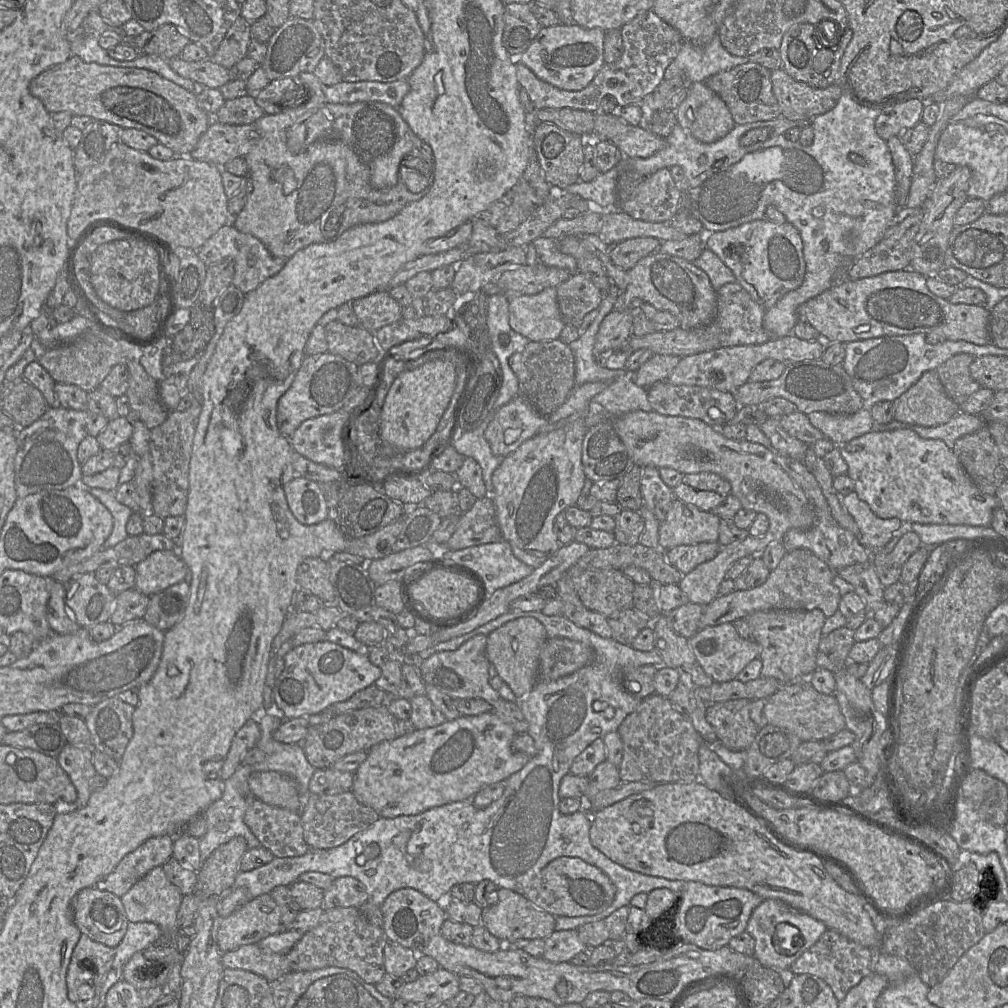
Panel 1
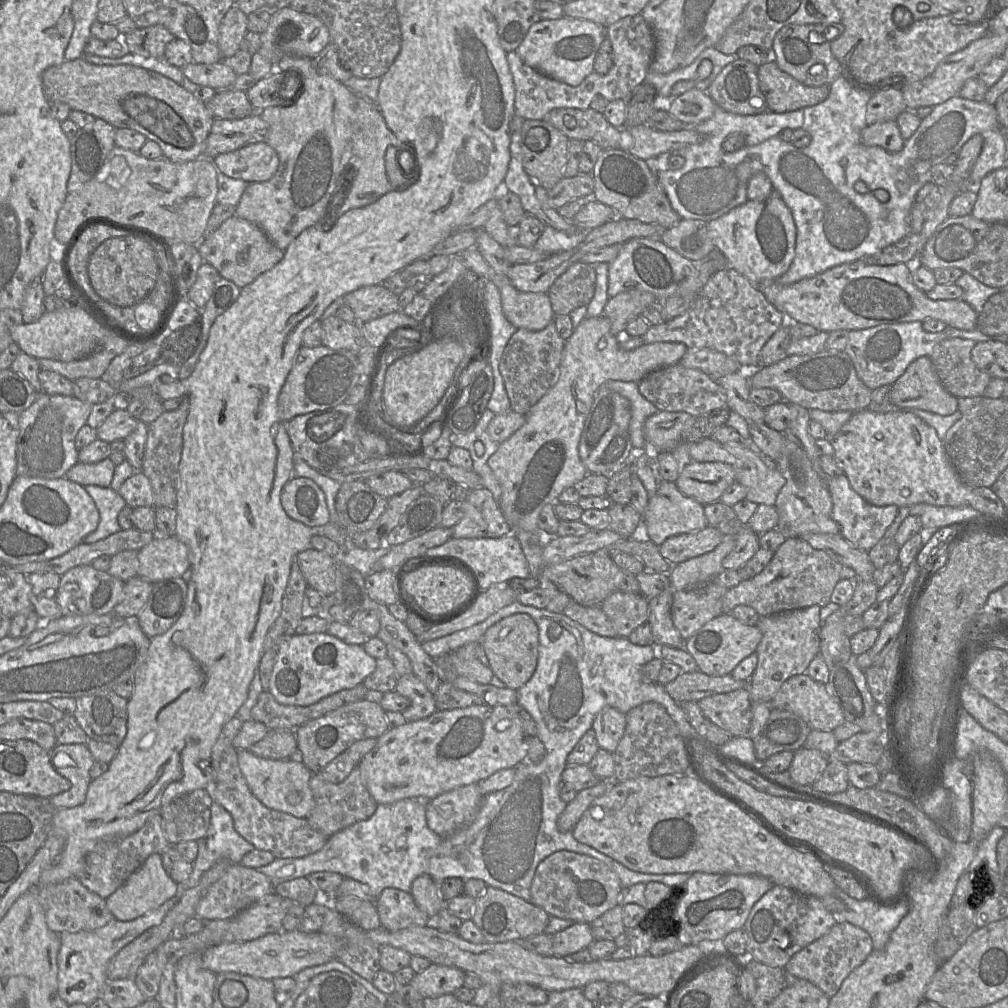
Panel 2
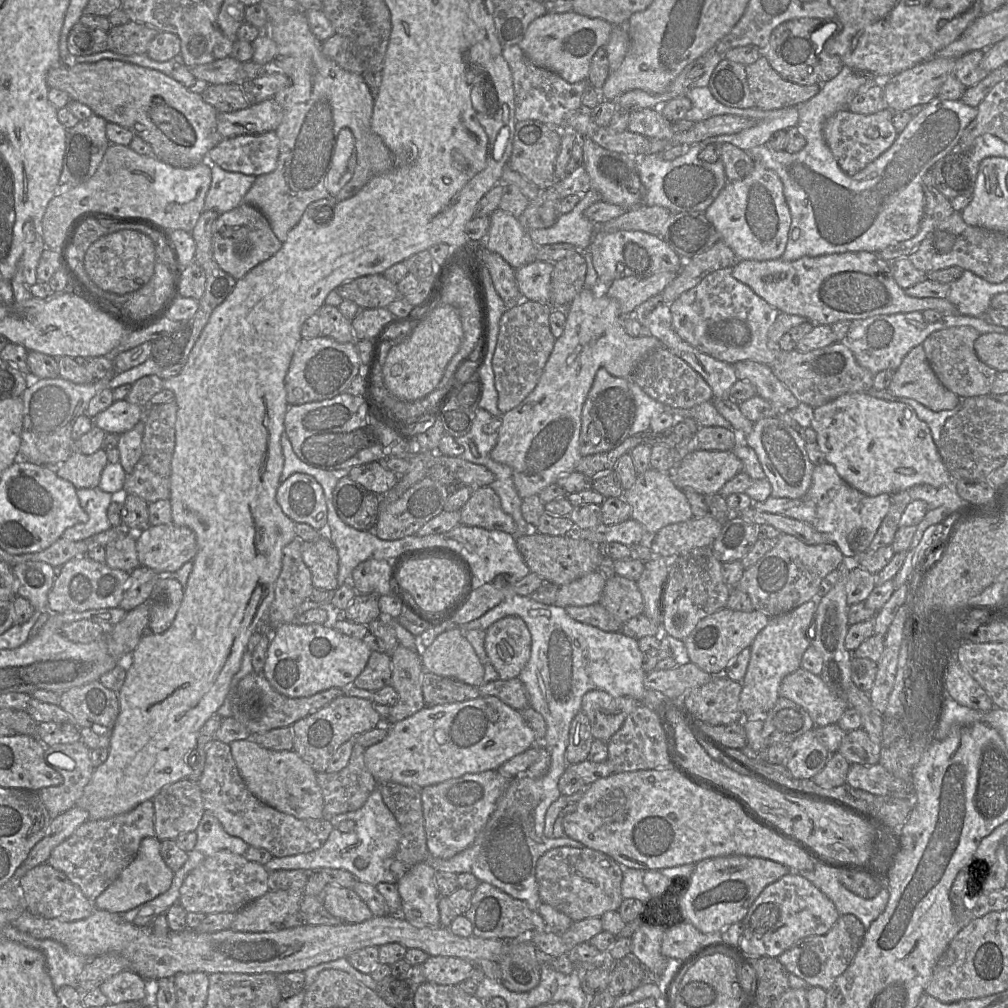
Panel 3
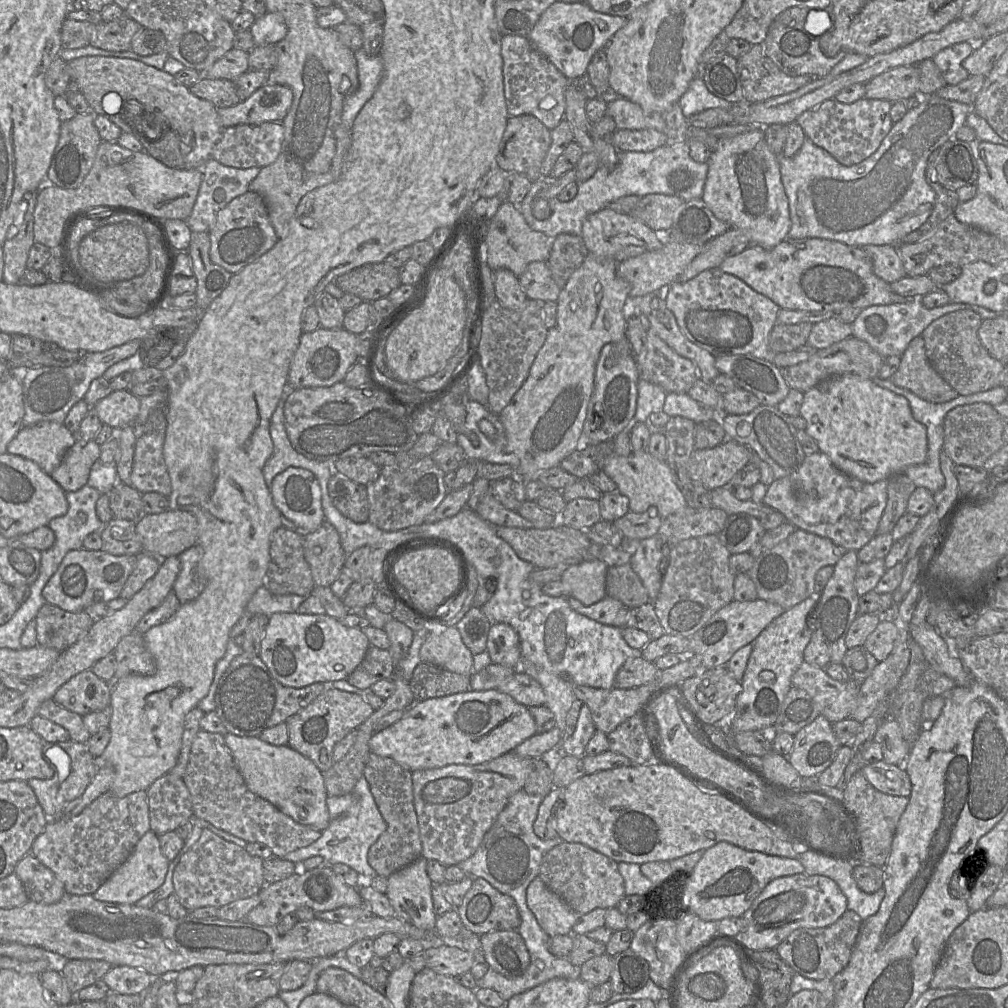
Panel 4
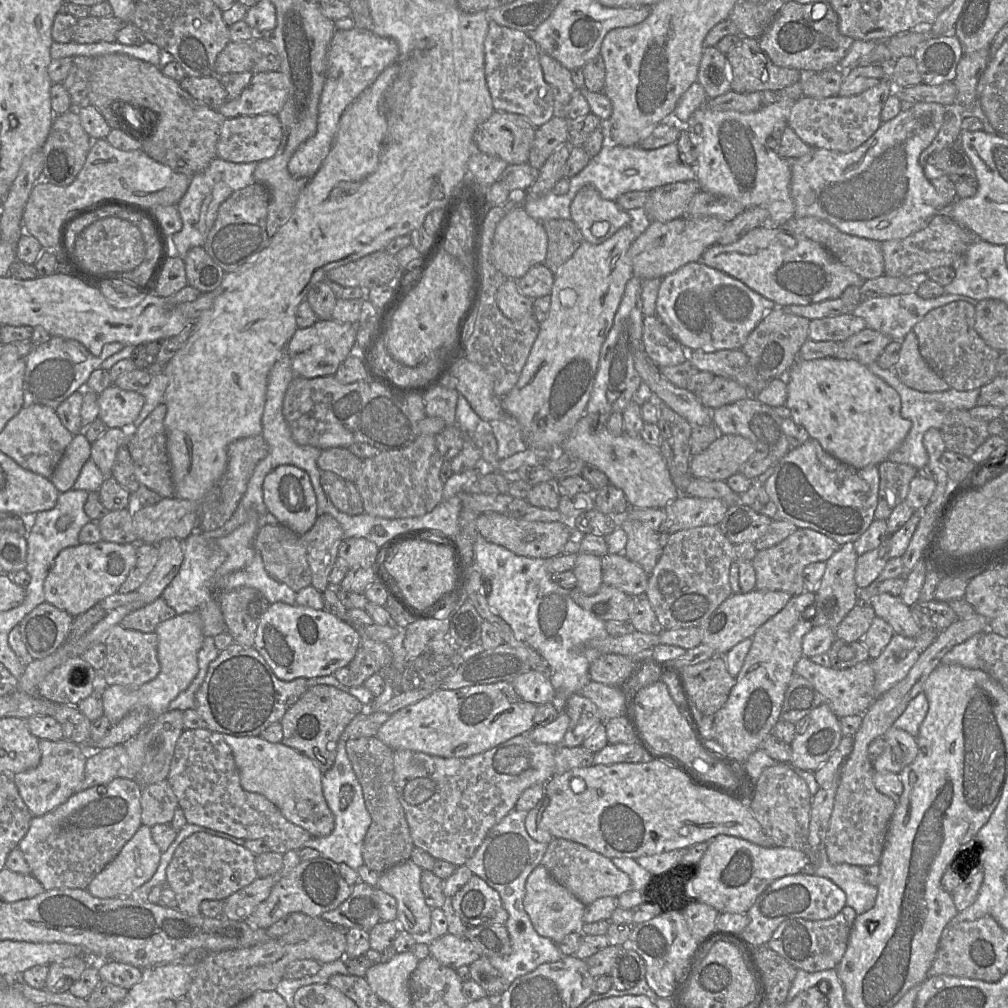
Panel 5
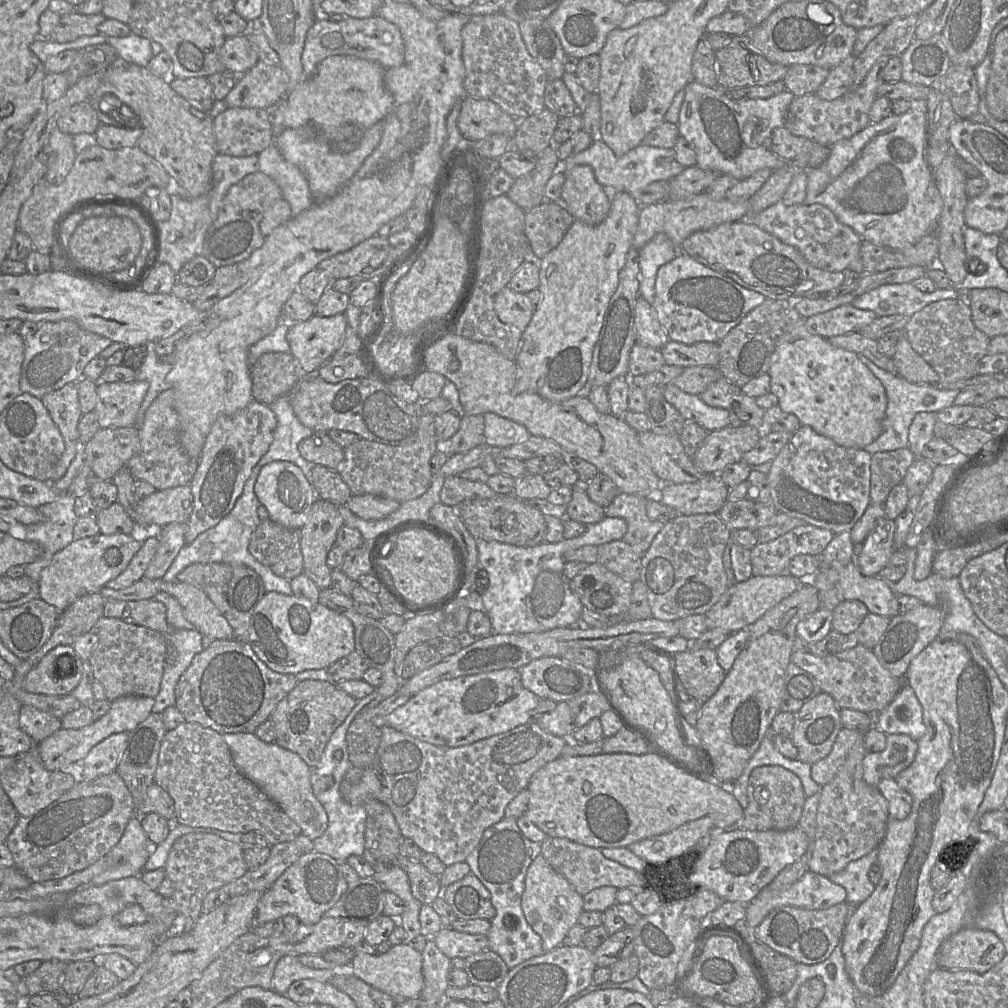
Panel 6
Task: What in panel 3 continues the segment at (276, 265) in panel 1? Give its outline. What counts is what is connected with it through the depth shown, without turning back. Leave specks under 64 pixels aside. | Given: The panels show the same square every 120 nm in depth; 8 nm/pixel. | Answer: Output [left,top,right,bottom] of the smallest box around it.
[213,203,282,280]

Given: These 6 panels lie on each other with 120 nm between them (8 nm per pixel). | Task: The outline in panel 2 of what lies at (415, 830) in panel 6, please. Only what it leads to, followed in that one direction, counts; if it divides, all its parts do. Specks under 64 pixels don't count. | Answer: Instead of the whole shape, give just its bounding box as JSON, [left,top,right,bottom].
[426,783,483,837]

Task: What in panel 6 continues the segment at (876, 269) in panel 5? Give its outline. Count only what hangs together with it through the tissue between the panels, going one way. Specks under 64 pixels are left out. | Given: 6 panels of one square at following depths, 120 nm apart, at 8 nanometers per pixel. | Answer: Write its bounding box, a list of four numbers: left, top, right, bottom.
[746,200,865,274]

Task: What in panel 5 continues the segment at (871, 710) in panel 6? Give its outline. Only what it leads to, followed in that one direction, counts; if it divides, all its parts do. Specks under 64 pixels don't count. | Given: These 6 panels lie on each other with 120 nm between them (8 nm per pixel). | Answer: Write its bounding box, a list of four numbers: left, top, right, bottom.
[794,656,876,718]

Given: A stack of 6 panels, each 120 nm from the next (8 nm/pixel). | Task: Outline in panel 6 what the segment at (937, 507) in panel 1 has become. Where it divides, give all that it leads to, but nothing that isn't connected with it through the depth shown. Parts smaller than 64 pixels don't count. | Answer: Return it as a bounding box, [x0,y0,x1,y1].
[768,322,887,448]

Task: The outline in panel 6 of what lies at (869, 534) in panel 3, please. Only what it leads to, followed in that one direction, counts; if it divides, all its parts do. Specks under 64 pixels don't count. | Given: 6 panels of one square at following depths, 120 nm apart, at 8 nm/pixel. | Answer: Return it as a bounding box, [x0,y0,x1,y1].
[767,425,871,534]

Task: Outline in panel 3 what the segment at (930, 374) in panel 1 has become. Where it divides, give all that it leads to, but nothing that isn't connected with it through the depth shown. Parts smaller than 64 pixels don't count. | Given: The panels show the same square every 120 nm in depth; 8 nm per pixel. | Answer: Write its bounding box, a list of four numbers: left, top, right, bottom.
[888,344,959,412]

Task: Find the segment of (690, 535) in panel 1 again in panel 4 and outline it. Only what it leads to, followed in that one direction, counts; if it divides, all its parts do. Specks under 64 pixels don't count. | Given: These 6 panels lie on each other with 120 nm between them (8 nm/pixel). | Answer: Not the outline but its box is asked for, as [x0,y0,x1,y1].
[602,451,688,519]

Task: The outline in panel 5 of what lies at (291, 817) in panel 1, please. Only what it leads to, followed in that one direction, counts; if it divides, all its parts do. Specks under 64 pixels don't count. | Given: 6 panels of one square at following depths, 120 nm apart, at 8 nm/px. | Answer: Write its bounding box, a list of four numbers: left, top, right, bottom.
[167,729,312,854]

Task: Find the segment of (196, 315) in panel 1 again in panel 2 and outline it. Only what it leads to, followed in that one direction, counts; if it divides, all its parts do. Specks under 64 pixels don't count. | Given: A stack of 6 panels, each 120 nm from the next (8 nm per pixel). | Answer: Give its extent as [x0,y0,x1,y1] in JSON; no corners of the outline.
[158,319,202,367]

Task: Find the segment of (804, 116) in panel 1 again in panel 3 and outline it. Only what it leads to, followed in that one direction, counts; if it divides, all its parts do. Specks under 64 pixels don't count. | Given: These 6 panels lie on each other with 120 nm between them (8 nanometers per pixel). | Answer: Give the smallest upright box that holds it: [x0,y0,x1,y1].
[746,54,822,110]

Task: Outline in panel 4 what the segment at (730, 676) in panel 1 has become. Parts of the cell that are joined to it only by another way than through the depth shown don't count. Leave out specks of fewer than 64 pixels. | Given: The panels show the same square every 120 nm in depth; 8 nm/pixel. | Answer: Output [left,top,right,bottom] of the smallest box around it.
[689,598,785,668]

